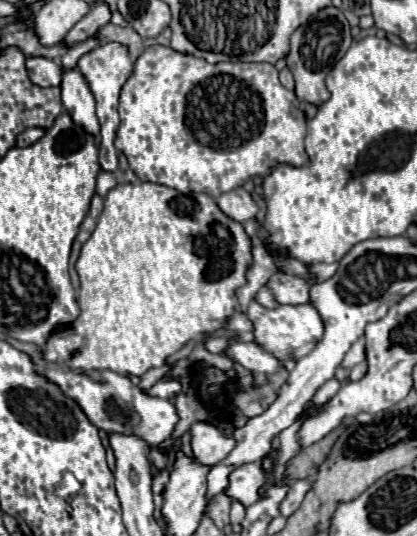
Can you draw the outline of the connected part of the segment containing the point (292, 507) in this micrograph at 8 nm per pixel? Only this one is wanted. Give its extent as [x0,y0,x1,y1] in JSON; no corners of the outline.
[278,480,310,518]

